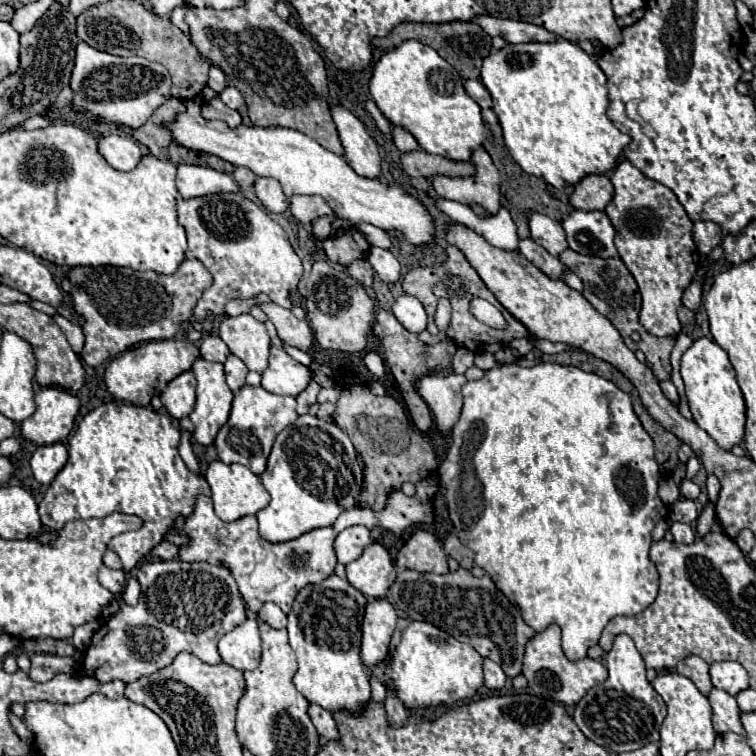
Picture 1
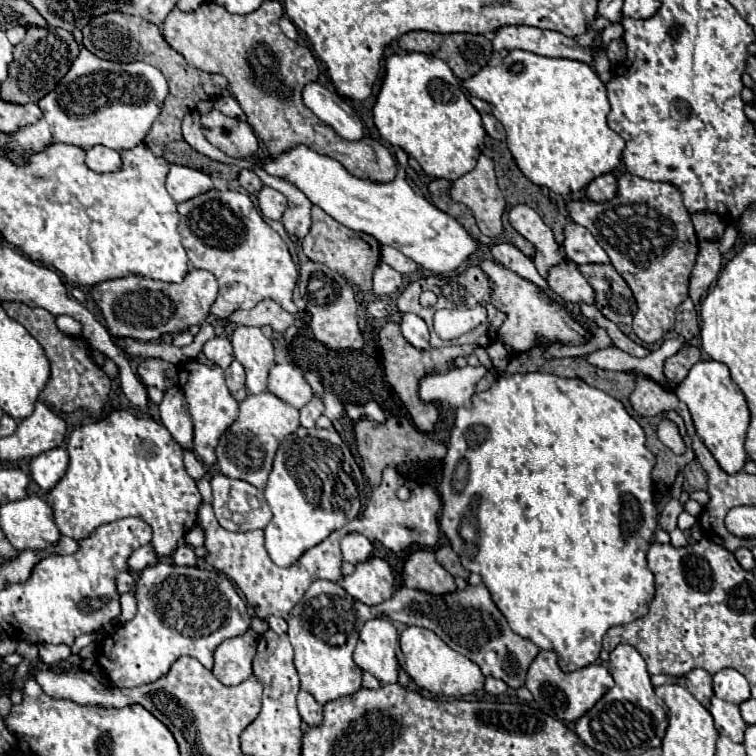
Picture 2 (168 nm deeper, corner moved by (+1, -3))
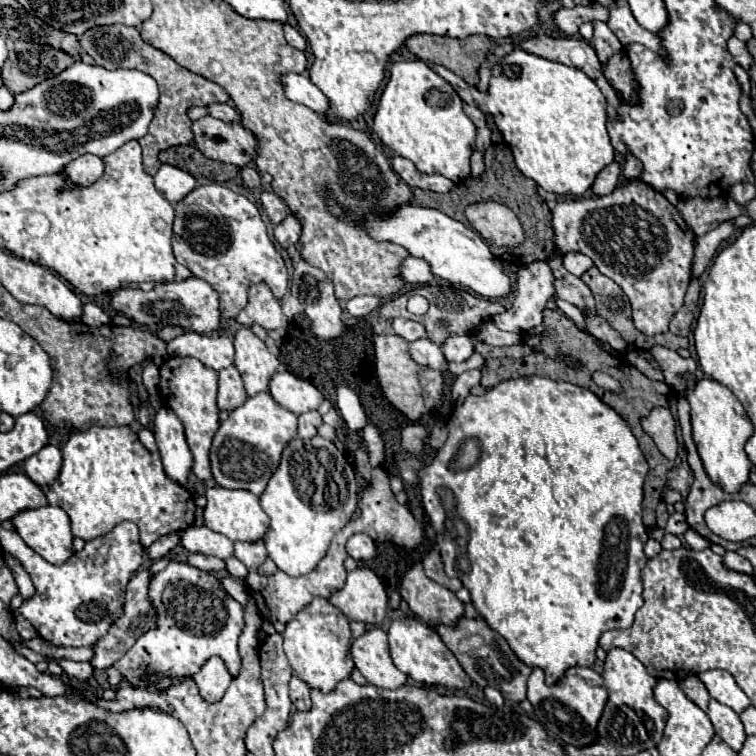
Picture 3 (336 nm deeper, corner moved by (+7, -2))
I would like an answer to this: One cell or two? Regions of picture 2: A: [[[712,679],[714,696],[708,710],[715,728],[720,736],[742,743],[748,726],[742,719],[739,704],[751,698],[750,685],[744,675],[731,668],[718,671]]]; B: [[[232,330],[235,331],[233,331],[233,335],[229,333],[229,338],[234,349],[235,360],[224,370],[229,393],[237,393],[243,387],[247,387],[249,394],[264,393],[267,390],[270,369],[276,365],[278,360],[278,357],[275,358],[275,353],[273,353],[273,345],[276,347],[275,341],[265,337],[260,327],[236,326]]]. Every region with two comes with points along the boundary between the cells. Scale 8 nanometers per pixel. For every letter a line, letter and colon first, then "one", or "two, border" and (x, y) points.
A: two, border (714, 696), (726, 700), (738, 705)
B: two, border (235, 360), (244, 370), (246, 386)

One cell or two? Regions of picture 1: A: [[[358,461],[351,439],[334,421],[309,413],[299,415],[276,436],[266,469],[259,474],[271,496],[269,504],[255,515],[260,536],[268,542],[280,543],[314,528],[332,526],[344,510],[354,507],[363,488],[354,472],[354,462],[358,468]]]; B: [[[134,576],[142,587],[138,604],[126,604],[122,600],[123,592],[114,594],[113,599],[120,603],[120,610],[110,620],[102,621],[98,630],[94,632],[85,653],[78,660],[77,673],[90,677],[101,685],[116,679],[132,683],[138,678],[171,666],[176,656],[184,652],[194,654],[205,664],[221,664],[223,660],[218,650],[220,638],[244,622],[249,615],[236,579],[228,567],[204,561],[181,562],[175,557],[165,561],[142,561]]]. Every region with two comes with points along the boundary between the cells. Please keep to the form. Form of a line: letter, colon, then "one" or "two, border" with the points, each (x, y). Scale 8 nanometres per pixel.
A: one
B: one

